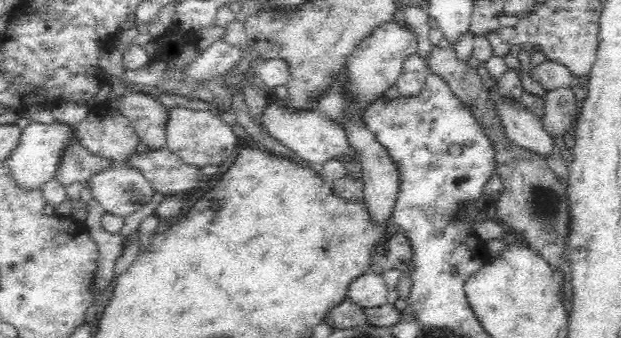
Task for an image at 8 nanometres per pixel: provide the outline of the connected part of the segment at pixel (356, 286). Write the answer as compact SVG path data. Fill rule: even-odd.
M367 270L362 276L356 277L345 292L345 300L360 308L379 308L387 304L387 284L382 276Z

